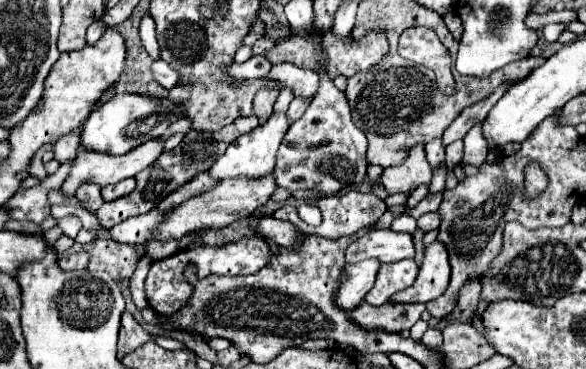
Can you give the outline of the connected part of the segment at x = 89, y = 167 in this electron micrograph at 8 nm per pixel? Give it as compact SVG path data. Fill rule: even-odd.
M154 138L154 140L144 142L142 146L130 150L130 152L126 152L122 156L110 156L110 154L104 154L104 152L86 152L86 154L82 154L82 156L76 158L76 162L74 162L68 178L62 184L62 192L68 194L68 196L72 196L82 182L96 182L100 186L108 186L108 184L116 184L116 182L120 182L124 178L136 176L138 172L142 172L144 168L148 168L164 152L164 142L166 142L164 138Z

